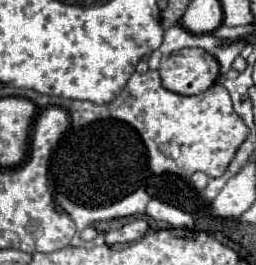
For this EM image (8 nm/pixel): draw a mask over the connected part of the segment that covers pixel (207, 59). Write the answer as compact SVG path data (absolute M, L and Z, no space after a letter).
M189 47L163 57L159 73L165 89L179 95L197 95L215 83L219 63L205 49Z

